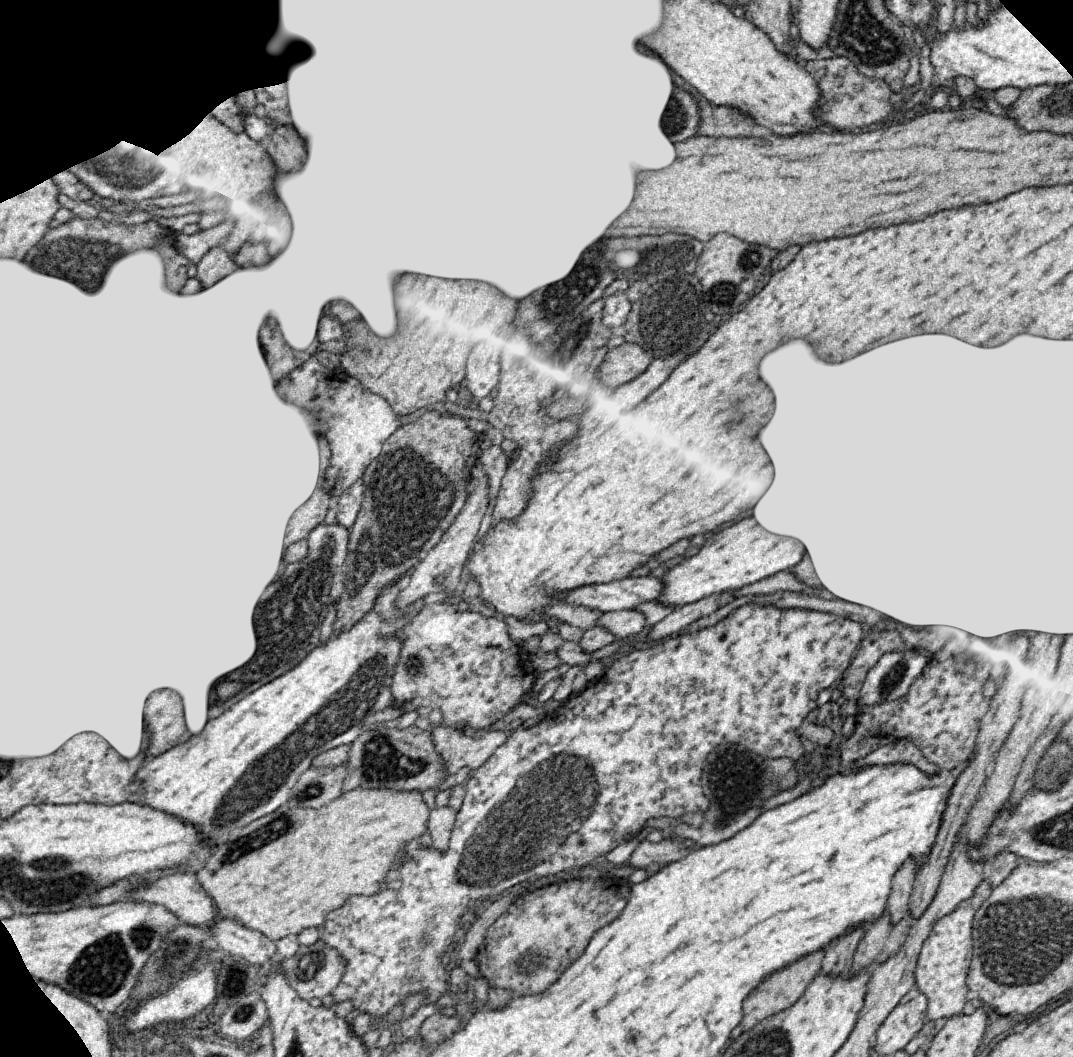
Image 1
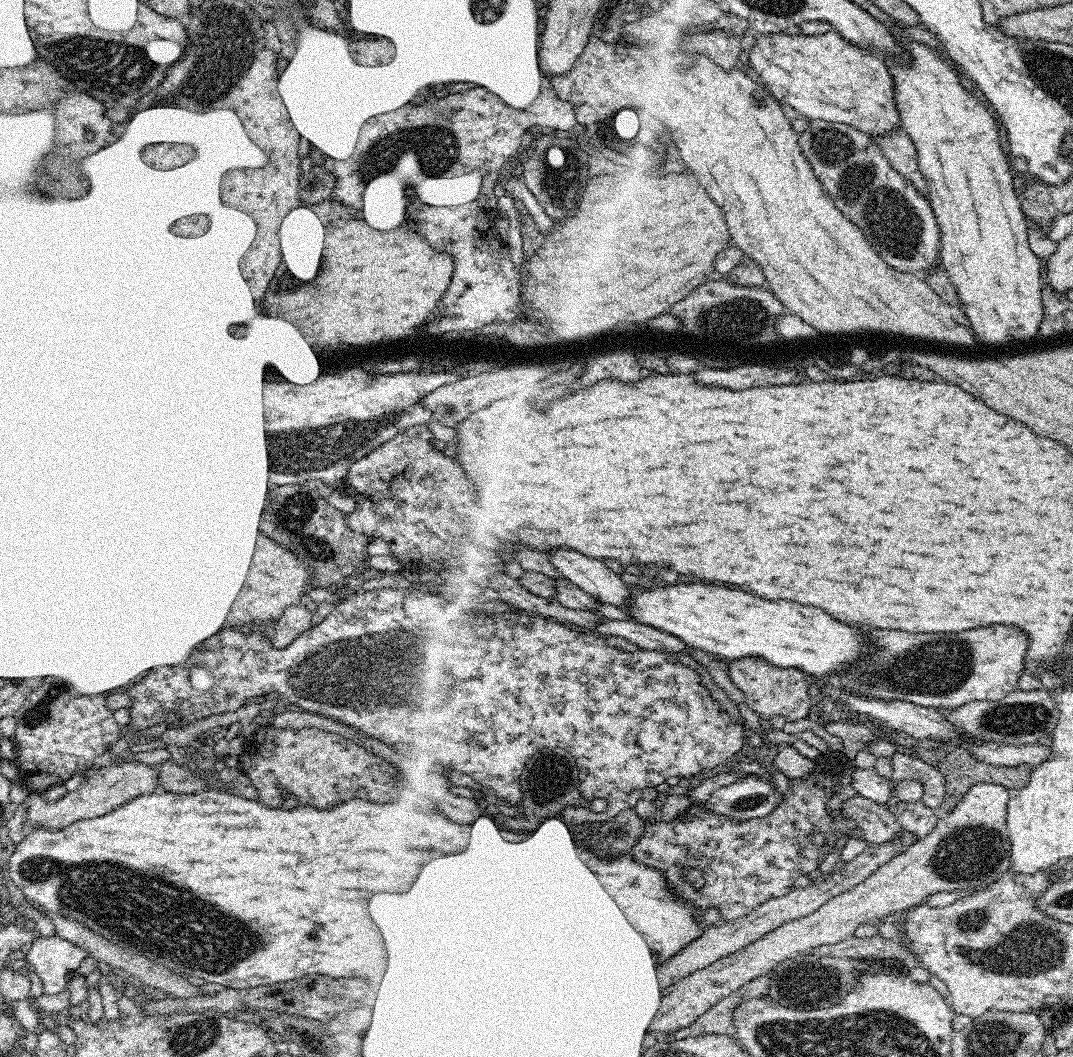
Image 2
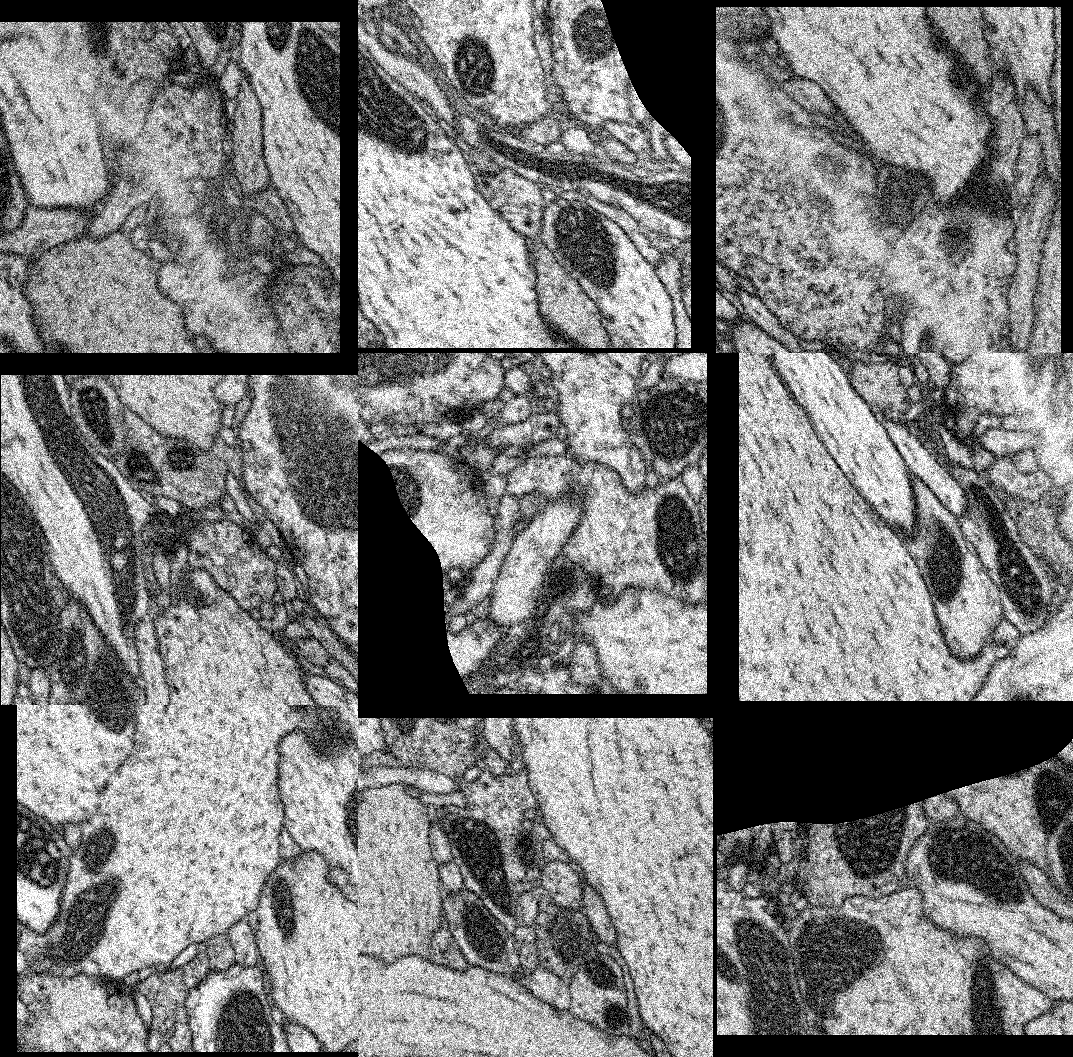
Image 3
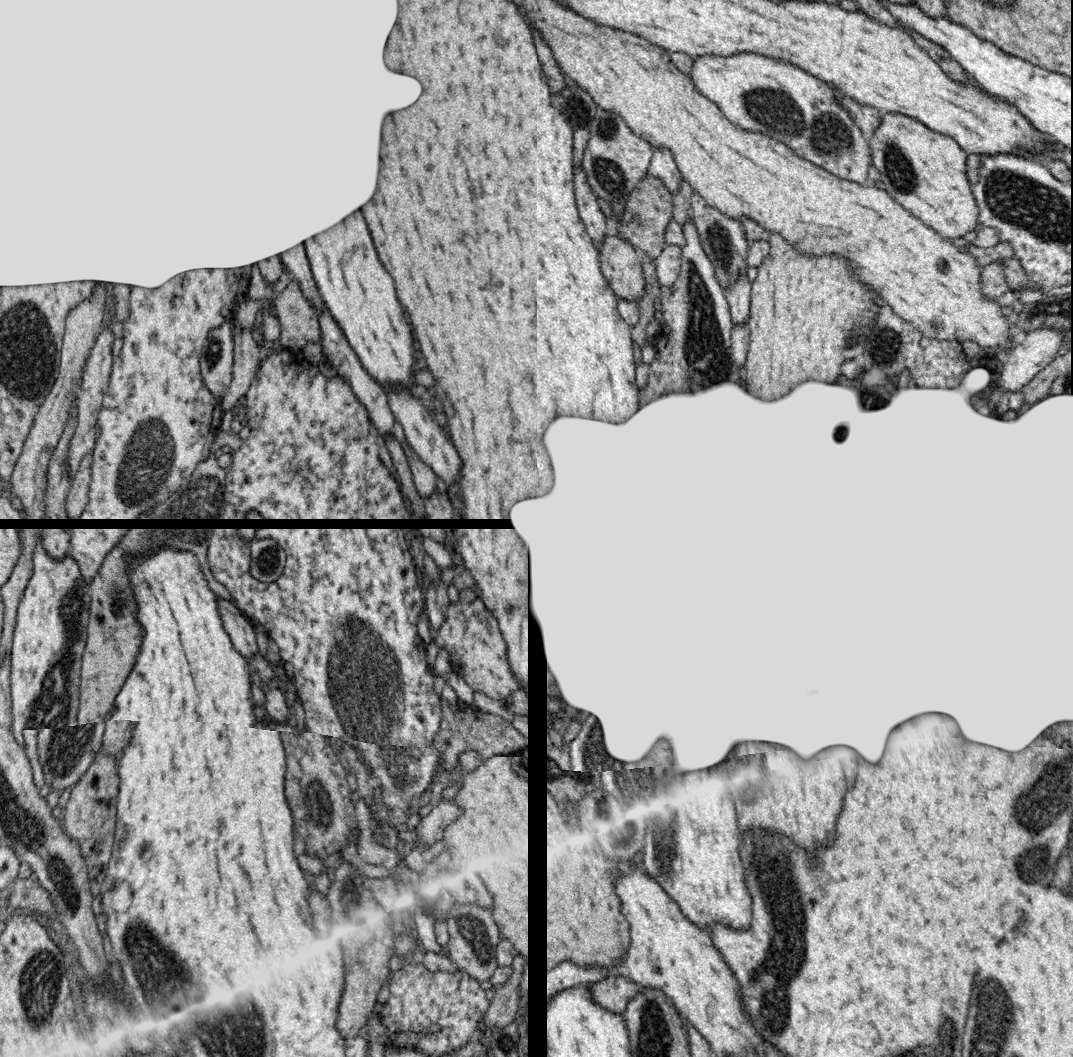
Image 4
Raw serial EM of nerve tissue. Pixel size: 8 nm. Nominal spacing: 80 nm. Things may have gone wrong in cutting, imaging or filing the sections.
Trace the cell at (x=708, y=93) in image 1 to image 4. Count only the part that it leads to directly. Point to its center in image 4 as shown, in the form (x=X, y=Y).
(x=681, y=11)

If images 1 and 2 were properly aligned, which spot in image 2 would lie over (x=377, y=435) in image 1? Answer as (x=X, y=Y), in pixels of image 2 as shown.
(x=486, y=313)

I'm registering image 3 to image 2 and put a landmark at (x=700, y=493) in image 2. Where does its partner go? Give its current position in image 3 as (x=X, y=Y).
(x=665, y=816)

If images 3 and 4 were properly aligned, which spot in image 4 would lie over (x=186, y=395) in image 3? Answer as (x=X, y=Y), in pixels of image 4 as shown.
(x=498, y=819)

